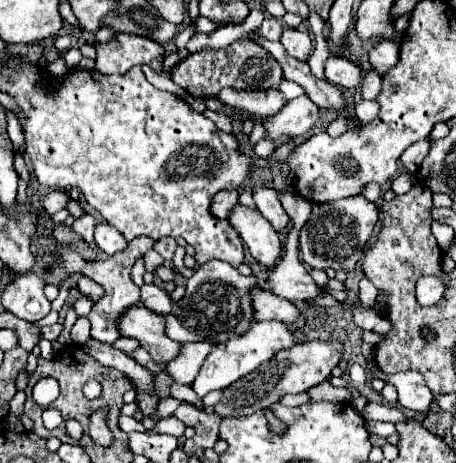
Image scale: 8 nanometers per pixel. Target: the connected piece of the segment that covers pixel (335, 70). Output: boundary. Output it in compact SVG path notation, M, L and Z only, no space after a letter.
M334 55L328 57L324 63L324 75L330 83L350 89L350 87L358 87L362 81L362 71L358 65L354 65L352 61L346 61L346 57L342 55Z

